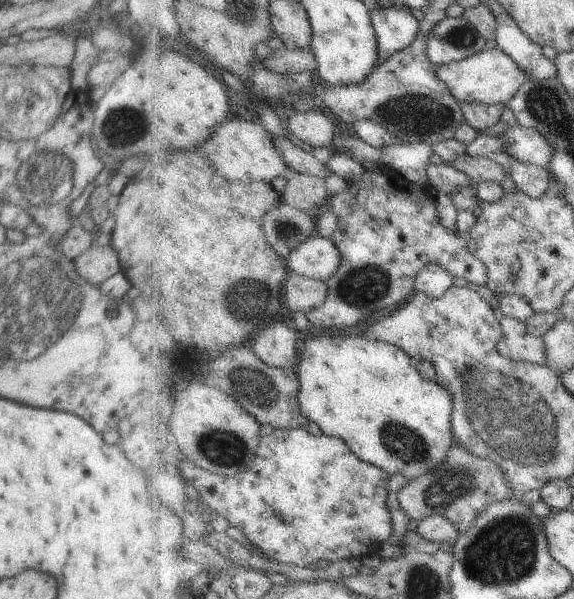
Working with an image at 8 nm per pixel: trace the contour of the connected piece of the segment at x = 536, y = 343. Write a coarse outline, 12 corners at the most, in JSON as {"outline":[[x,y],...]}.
{"outline":[[505,336],[499,349],[514,361],[548,362],[545,337]]}

